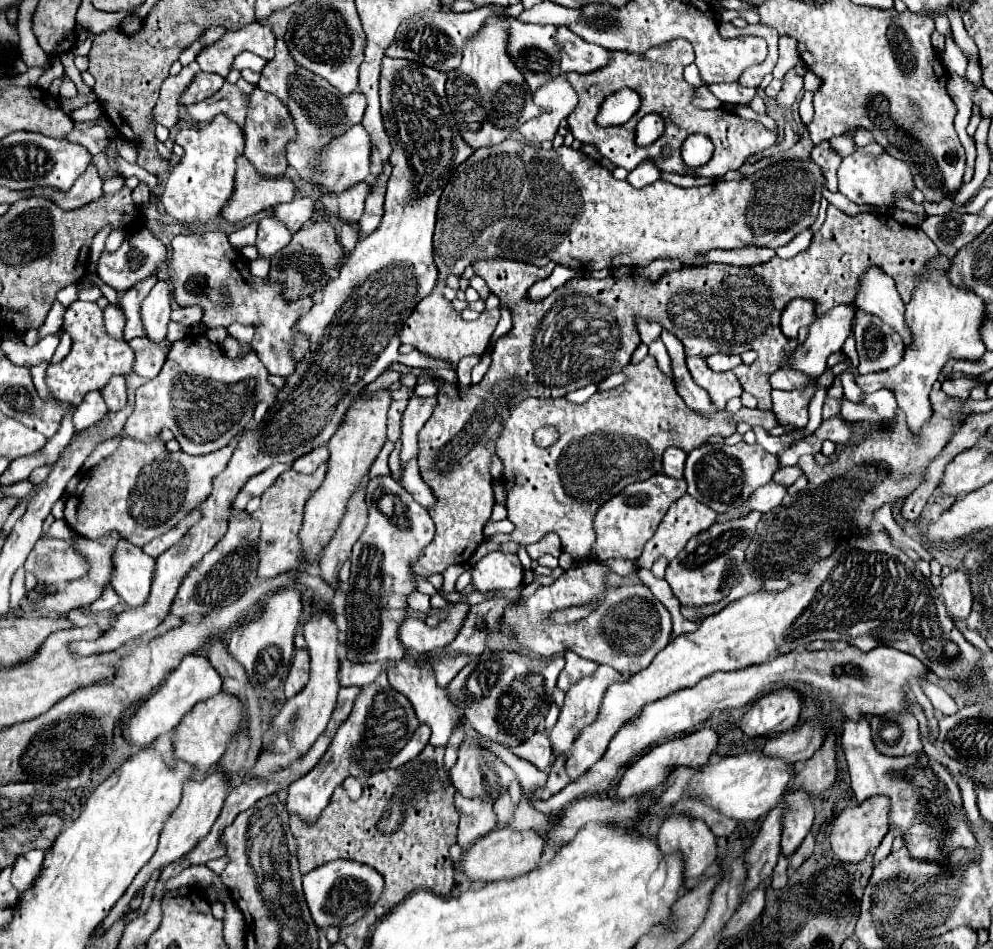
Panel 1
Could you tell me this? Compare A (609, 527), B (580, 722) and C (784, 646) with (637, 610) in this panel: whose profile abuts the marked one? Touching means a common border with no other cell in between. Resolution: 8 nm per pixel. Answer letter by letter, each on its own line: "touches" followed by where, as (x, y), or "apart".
A: touches (594, 560)
B: touches (615, 669)
C: touches (652, 660)

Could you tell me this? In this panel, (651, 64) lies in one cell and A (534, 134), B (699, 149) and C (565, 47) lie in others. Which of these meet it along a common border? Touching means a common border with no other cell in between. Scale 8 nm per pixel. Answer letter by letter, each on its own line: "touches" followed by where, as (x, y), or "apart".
A: touches (576, 94)
B: touches (705, 162)
C: touches (591, 70)

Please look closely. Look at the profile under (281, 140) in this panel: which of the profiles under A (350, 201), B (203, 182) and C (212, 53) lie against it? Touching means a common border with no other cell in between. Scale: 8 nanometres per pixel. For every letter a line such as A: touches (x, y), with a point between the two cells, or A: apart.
A: apart
B: touches (245, 141)
C: apart

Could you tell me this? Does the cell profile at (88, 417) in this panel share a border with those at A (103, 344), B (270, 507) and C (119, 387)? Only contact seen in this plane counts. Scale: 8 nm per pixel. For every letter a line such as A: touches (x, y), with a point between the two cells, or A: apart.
A: touches (84, 397)
B: apart
C: touches (104, 400)

